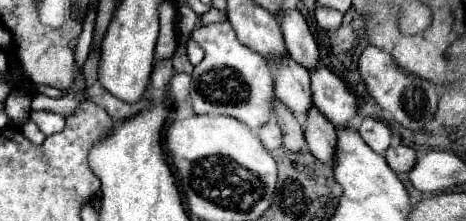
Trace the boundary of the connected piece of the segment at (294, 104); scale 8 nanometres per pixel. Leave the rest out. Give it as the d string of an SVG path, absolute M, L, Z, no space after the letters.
M290 56L284 58L284 62L272 62L270 70L276 98L302 118L312 104L308 70L304 70L304 66L294 62Z

